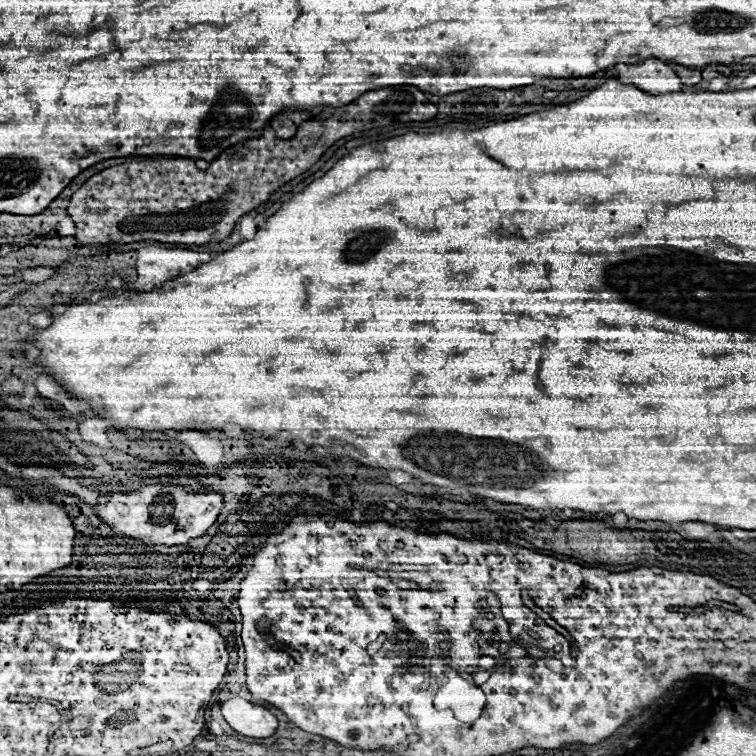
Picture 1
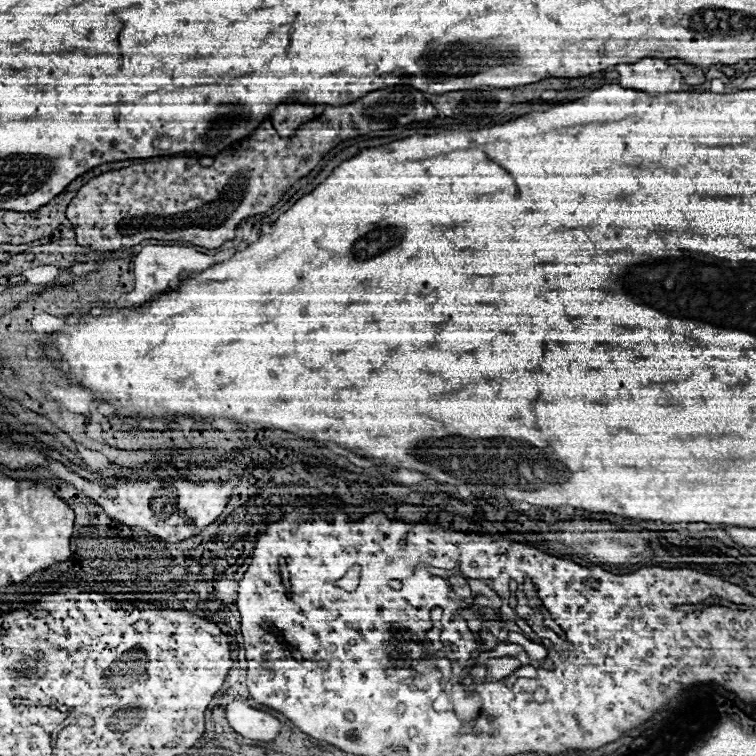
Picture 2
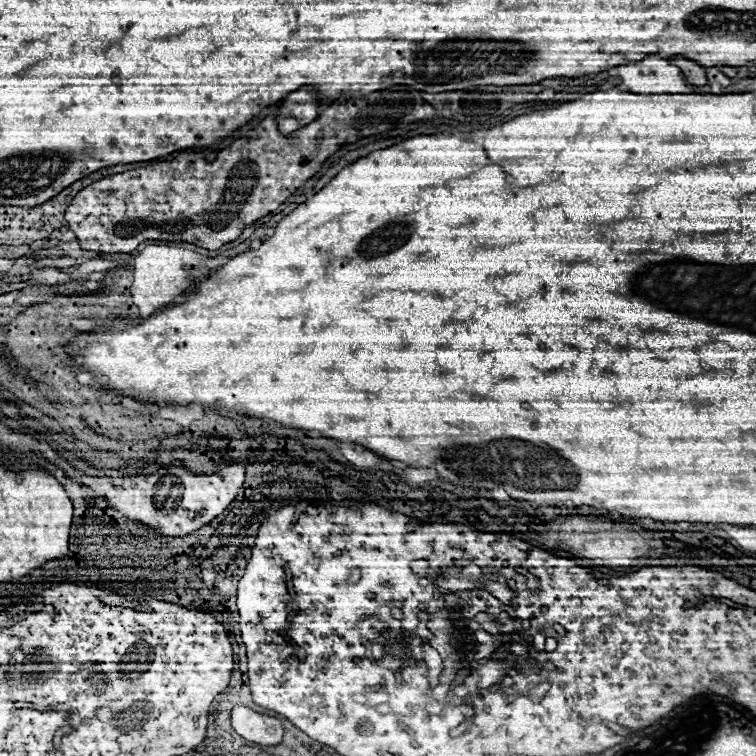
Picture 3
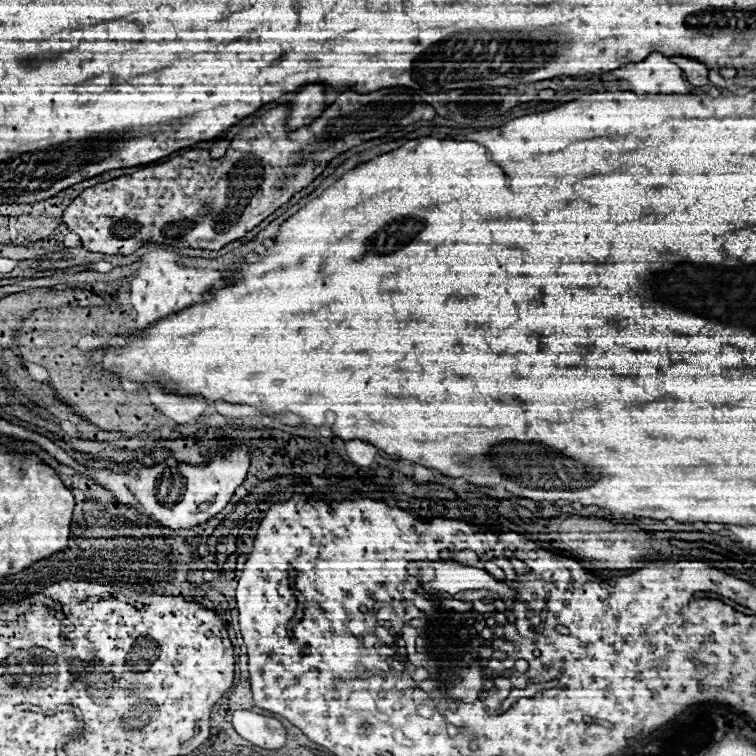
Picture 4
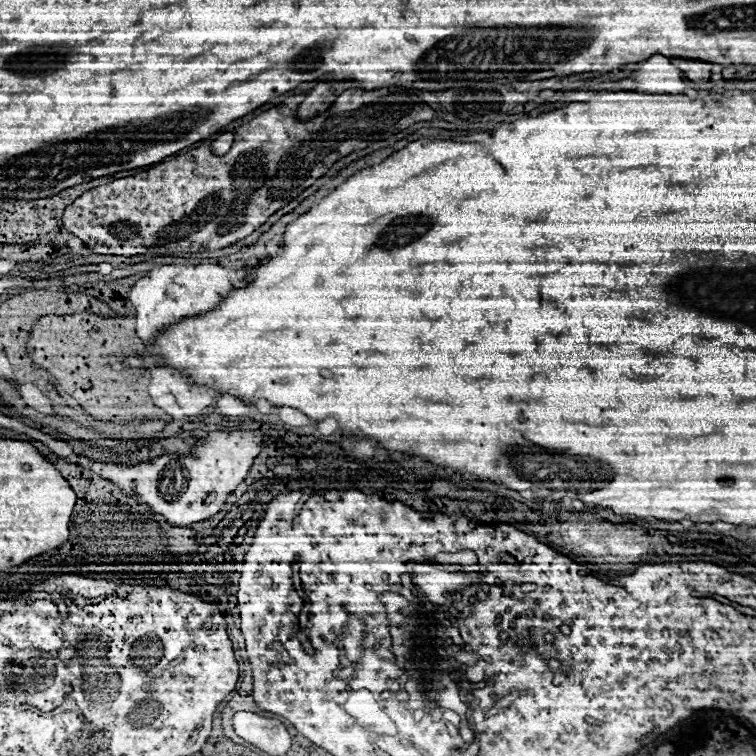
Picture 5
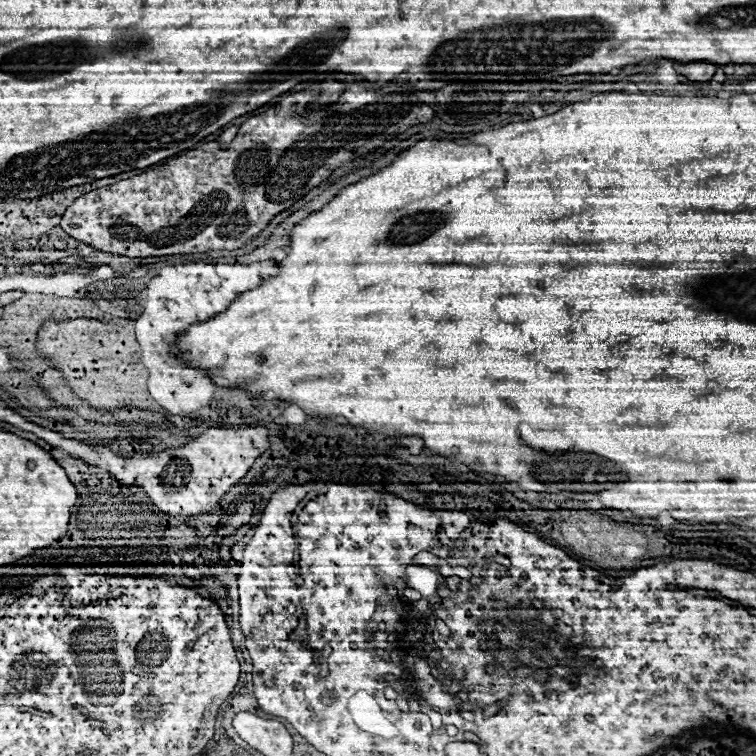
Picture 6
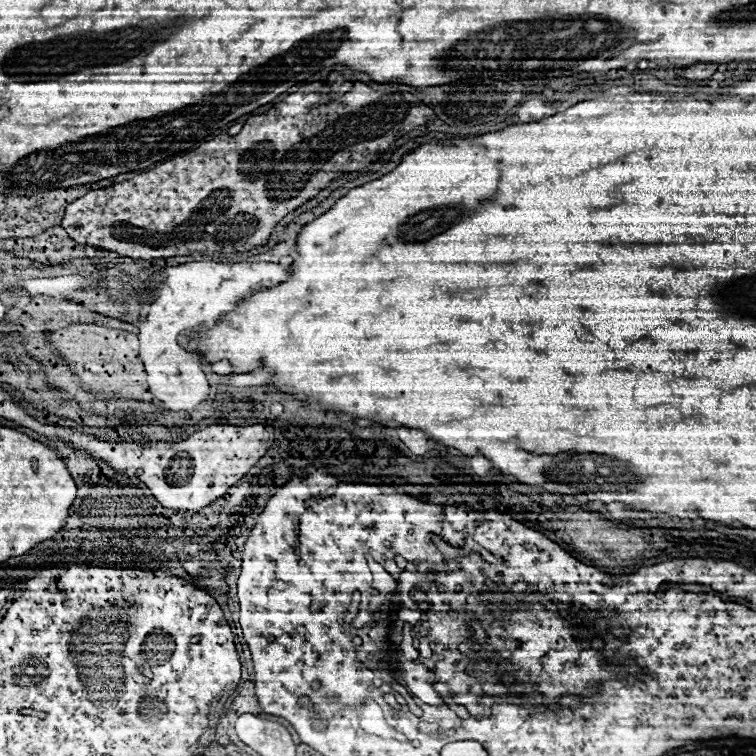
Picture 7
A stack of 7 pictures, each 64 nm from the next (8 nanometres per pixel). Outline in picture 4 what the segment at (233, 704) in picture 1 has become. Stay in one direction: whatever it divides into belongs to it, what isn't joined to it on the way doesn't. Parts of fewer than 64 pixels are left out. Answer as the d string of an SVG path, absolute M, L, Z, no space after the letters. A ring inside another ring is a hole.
M236 710L232 714L232 724L234 730L254 746L266 750L280 750L286 744L286 730L276 718L260 716L252 710Z

